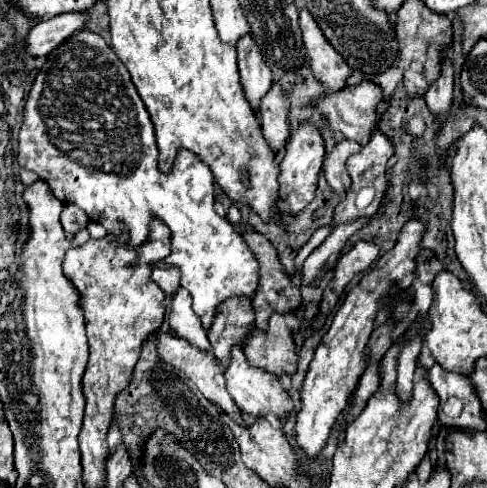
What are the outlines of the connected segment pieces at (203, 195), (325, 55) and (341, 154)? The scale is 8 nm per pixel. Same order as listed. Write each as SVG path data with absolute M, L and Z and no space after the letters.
M83 29L73 35L73 39L55 47L55 51L47 55L45 67L37 71L27 97L19 131L17 163L23 169L35 171L43 181L47 181L59 201L81 207L87 217L101 223L107 233L119 235L119 221L123 221L129 231L131 247L137 247L147 239L151 217L163 219L171 229L171 255L161 261L159 267L177 265L181 269L181 287L191 293L193 311L201 317L203 327L209 329L217 307L227 297L251 297L255 293L259 265L233 225L215 213L215 187L209 167L197 155L191 155L191 151L179 151L169 173L159 171L157 159L159 153L153 123L131 83L129 71L107 41L91 29Z
M299 9L299 25L303 45L311 61L311 71L317 81L321 81L327 91L343 89L343 85L347 85L347 77L351 77L351 67L347 61L331 47L331 43L327 43L325 35L319 31L319 25L307 9Z
M339 141L331 153L325 157L323 161L323 175L329 183L329 187L337 193L337 195L345 195L345 191L351 187L351 177L345 169L345 161L349 155L353 155L355 151L359 151L361 145L355 141Z

